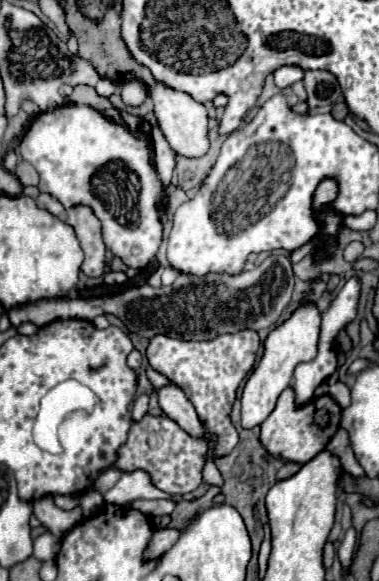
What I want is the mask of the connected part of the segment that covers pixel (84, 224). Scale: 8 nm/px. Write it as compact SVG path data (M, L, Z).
M39 194L37 206L47 210L61 222L73 226L75 236L77 236L81 250L85 254L81 270L87 276L103 276L103 272L105 272L105 244L103 244L99 220L95 220L95 214L83 206L65 210L55 198L51 198L47 194Z

